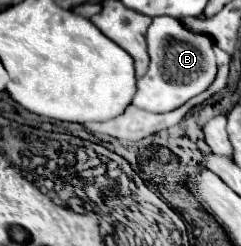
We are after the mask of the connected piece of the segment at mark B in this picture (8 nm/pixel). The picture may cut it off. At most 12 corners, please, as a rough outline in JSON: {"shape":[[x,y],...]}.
{"shape":[[154,17],[136,107],[174,111],[214,81],[212,41]]}

